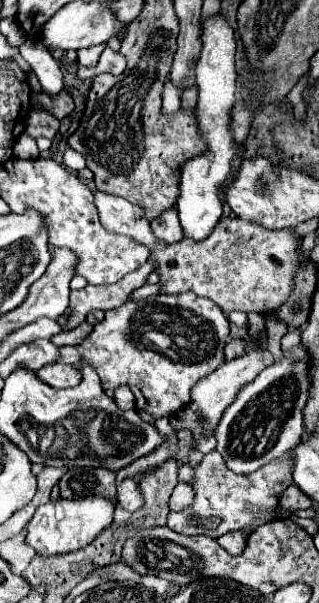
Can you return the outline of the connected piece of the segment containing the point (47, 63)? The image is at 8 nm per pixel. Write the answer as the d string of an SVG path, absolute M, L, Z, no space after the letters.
M29 38L21 48L21 56L33 66L41 88L49 96L57 96L63 90L63 72L51 52L37 38Z

